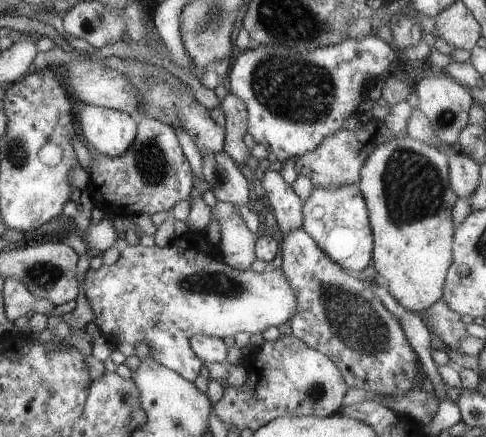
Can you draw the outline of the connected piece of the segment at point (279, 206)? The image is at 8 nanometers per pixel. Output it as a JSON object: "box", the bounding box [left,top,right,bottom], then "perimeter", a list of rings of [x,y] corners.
{"box":[258,168,303,234],"perimeter":[[[270,168],[258,176],[264,190],[265,206],[273,212],[281,234],[300,229],[303,202],[298,195],[299,187],[286,183],[279,172]]]}

